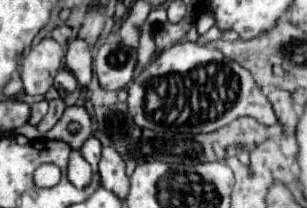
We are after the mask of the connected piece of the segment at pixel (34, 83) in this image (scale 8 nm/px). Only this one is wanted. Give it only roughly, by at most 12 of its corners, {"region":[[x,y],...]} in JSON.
{"region":[[42,38],[22,58],[26,94],[46,94],[64,48]]}

